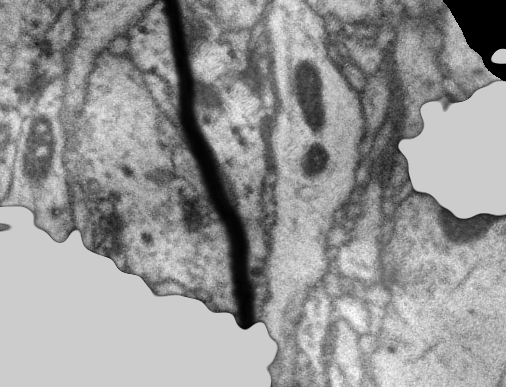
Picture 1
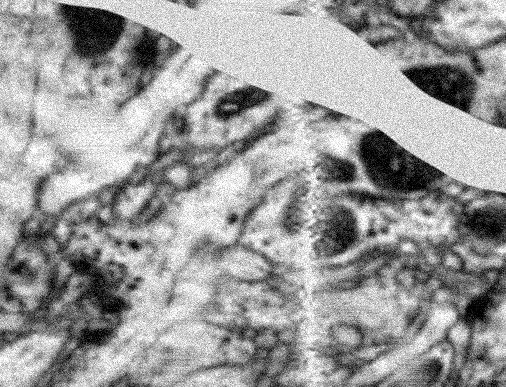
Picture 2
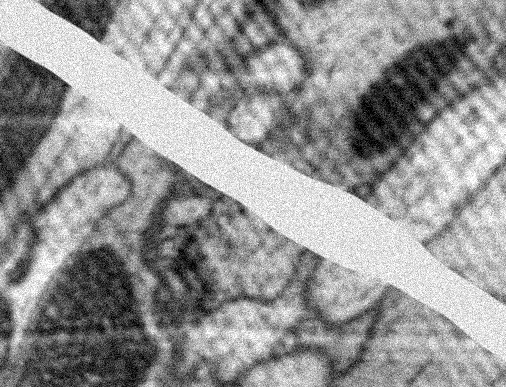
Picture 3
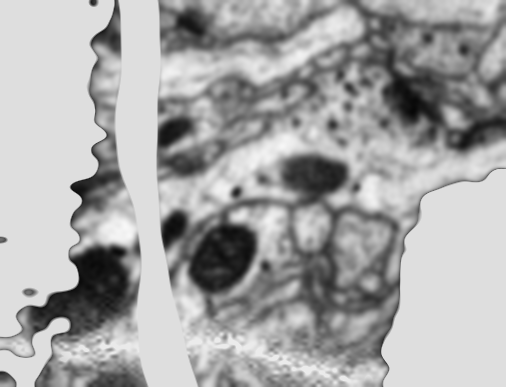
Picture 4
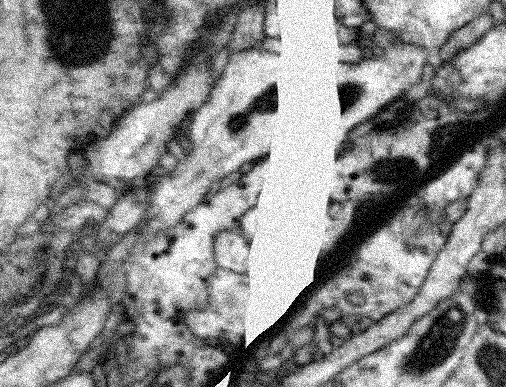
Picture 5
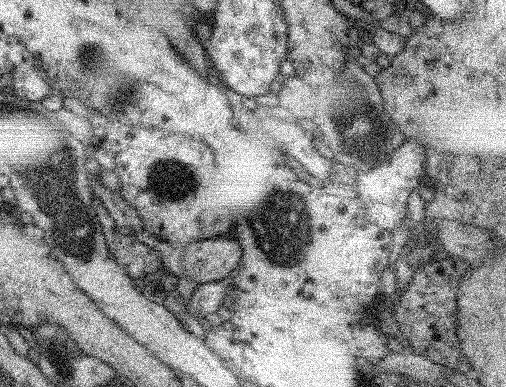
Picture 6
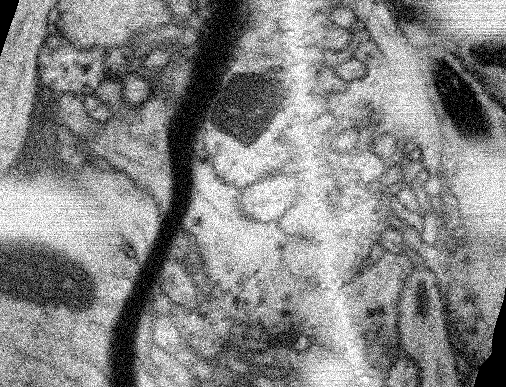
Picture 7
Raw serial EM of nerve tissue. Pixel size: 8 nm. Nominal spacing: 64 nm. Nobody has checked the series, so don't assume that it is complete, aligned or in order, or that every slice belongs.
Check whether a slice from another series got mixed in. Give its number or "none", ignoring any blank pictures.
3

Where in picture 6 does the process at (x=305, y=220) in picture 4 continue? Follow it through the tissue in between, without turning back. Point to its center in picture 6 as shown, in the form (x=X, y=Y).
(x=211, y=260)

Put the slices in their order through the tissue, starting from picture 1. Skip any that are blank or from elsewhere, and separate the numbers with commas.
1, 5, 7, 2, 4, 6

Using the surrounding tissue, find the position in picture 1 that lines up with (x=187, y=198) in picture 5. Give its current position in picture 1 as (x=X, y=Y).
(x=287, y=246)

